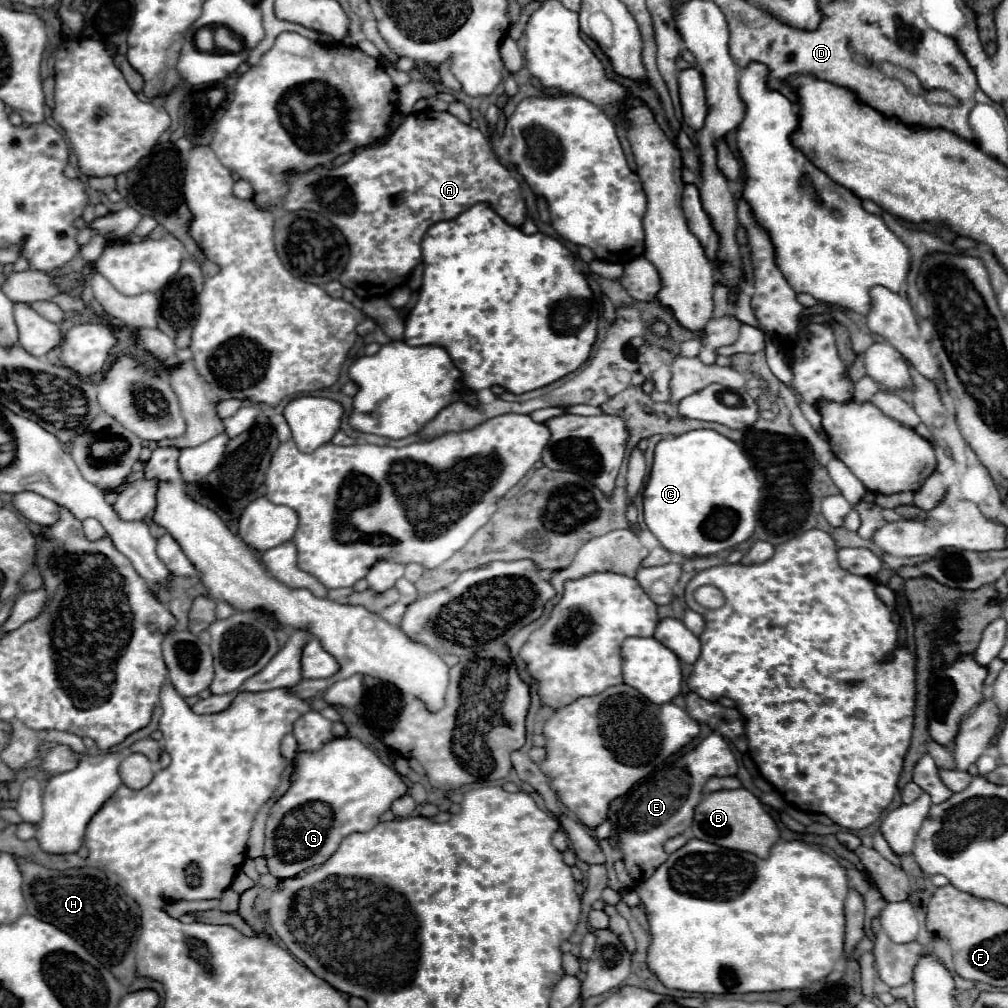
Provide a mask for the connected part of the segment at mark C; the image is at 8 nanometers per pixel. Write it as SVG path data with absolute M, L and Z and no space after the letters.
M691 430L655 446L653 468L643 490L643 520L673 554L703 558L751 538L761 482L741 448L715 430Z

